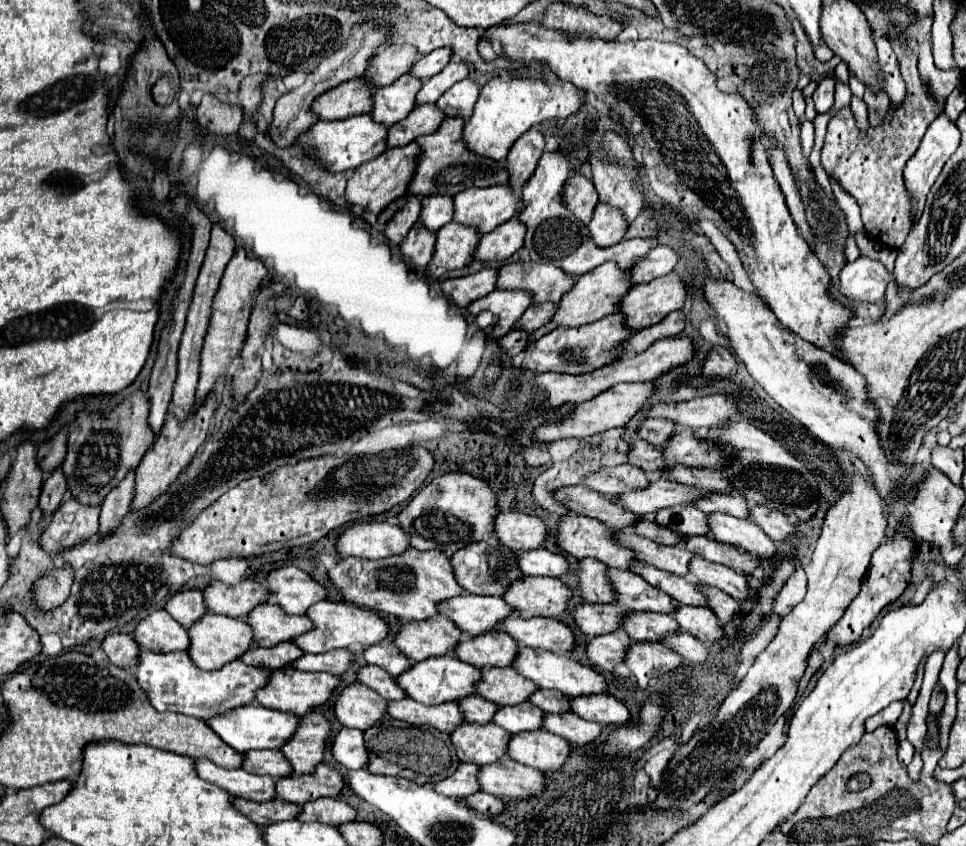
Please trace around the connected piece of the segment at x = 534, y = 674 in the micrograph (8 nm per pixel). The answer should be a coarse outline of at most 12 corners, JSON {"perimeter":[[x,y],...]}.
{"perimeter":[[520,647],[512,667],[538,687],[566,697],[604,693],[588,665]]}

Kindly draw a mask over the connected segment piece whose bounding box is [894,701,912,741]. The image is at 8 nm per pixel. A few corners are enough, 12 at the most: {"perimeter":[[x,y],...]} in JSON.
{"perimeter":[[904,701],[904,711],[894,729],[898,739],[906,739],[906,725],[912,707]]}

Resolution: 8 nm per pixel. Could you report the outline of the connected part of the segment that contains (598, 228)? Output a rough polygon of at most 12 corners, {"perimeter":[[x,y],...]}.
{"perimeter":[[598,203],[588,231],[598,247],[622,241],[622,213]]}

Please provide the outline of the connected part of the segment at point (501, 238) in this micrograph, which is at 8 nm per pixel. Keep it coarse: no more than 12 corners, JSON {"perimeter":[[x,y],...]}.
{"perimeter":[[508,219],[480,237],[474,261],[496,263],[522,247],[526,229]]}

